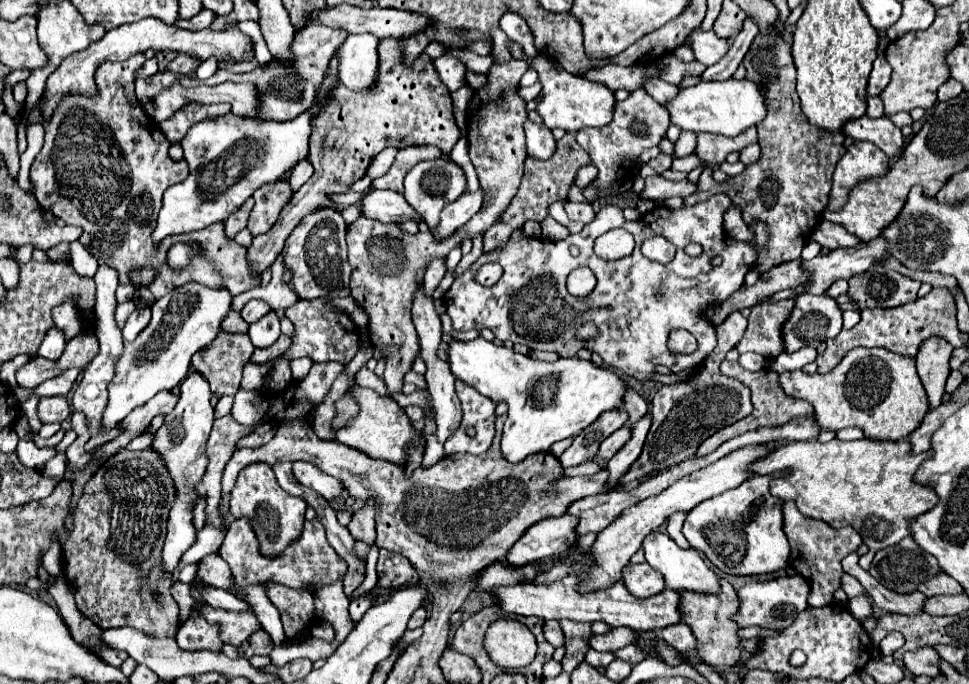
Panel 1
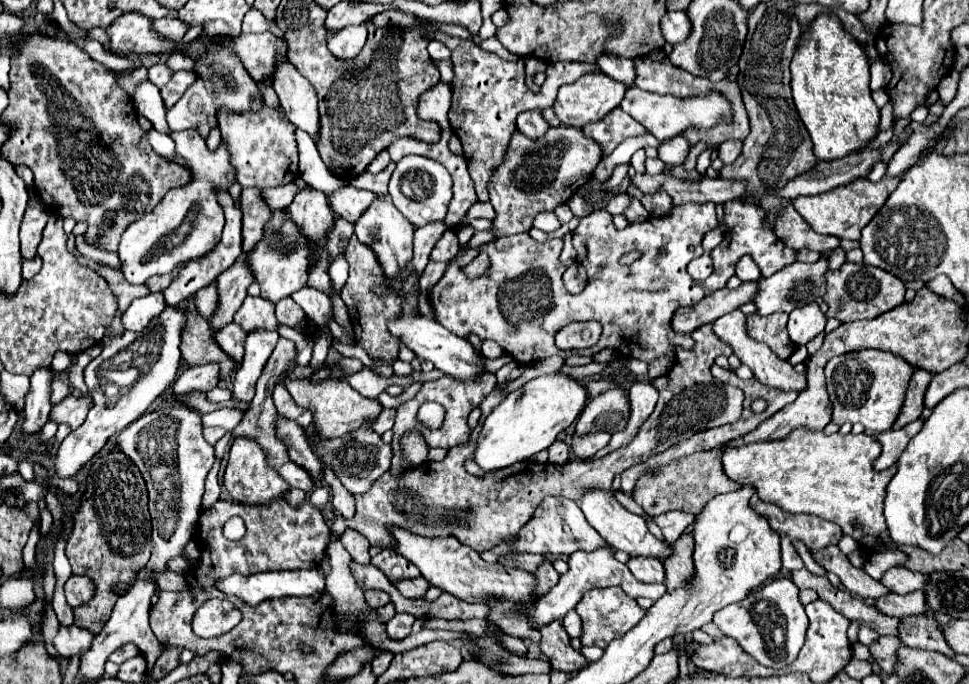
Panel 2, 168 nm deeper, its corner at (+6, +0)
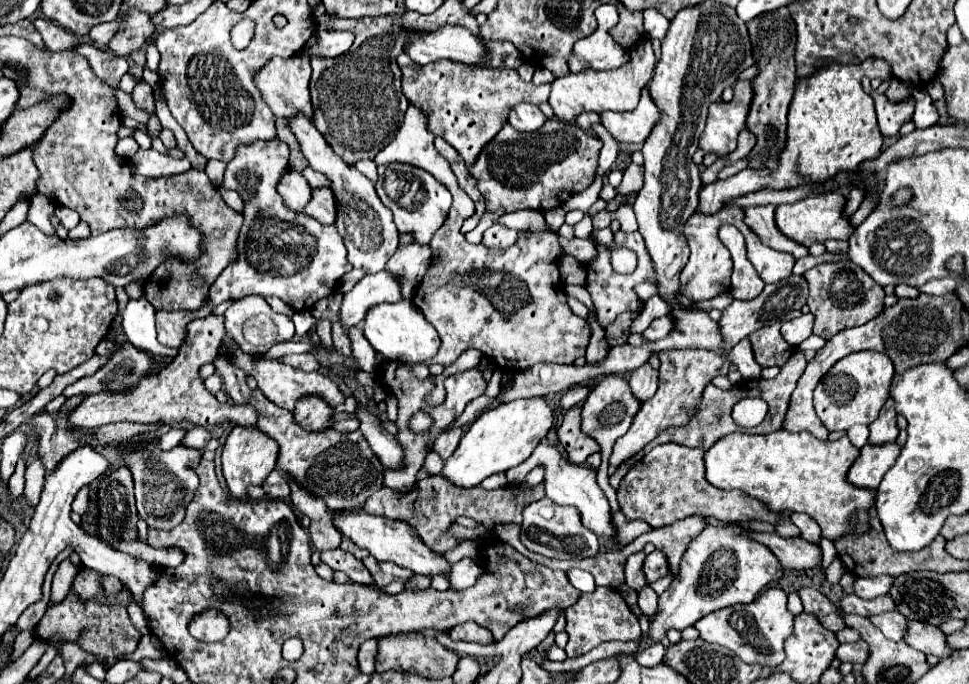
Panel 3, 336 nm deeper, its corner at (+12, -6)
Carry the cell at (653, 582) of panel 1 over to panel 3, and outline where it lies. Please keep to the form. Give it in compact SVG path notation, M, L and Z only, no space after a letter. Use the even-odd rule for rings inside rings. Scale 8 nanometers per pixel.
M654 550L652 554L646 556L642 570L644 570L646 582L652 584L652 582L656 582L656 580L660 580L660 578L664 578L668 574L668 562L666 562L664 554L660 554L658 550Z

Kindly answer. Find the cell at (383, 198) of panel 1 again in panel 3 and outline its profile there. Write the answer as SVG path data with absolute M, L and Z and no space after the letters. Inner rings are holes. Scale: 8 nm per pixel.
M332 188L314 190L310 204L304 208L304 214L316 218L322 224L334 224L336 222L336 196Z

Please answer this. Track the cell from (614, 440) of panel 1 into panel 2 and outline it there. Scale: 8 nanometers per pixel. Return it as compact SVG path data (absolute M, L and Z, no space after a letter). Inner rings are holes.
M596 432L596 434L586 434L586 436L572 434L572 450L578 458L588 460L594 456L594 452L604 448L608 444L608 440L610 440L608 432Z

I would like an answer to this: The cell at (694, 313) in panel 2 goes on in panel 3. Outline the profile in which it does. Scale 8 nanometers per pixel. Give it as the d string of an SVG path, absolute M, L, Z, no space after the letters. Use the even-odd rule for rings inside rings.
M662 316L662 318L656 318L644 330L644 338L648 338L648 340L662 340L662 338L670 336L672 330L674 330L674 318L672 316Z

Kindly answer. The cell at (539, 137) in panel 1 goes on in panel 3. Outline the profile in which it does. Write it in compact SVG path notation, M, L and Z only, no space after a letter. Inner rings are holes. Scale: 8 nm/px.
M518 104L510 110L508 122L518 132L532 132L532 130L538 130L546 122L546 116L540 112L538 106Z

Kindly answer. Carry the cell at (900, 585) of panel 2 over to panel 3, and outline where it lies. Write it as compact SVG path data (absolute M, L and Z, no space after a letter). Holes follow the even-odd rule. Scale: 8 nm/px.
M880 576L880 578L856 578L854 582L854 592L856 596L860 598L866 598L866 600L874 600L878 596L884 596L890 592L894 584L894 578L892 576Z

